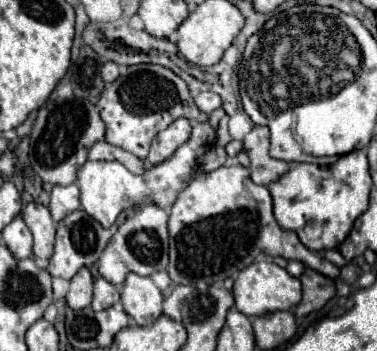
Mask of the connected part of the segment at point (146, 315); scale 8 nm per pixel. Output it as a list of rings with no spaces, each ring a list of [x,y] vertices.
[[[129,274],[121,290],[121,302],[139,326],[149,326],[163,314],[163,294],[147,276]]]

